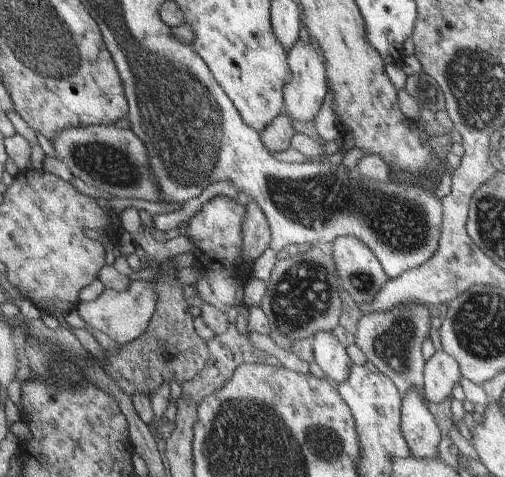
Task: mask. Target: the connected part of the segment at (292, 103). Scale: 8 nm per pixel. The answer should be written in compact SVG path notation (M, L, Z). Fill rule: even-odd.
M297 39L291 48L288 50L288 65L290 66L291 80L286 82L285 88L282 90L283 107L282 113L289 118L289 120L297 120L303 123L309 122L325 94L327 94L327 80L325 80L325 71L323 70L323 62L321 58L313 52L311 45L305 44L301 39Z

